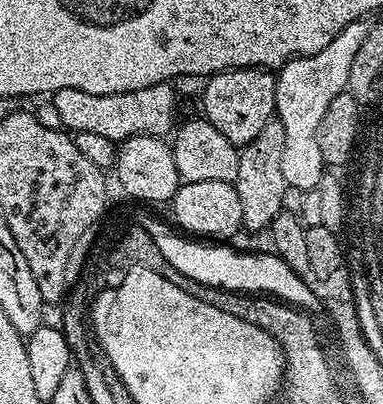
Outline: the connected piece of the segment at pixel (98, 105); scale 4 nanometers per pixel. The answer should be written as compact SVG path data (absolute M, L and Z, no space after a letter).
M162 83L115 95L91 95L75 87L63 87L51 94L51 101L58 119L62 121L60 124L69 131L95 131L118 143L129 137L164 138L174 128L173 121L169 118L169 104L177 97L173 87L172 84Z

